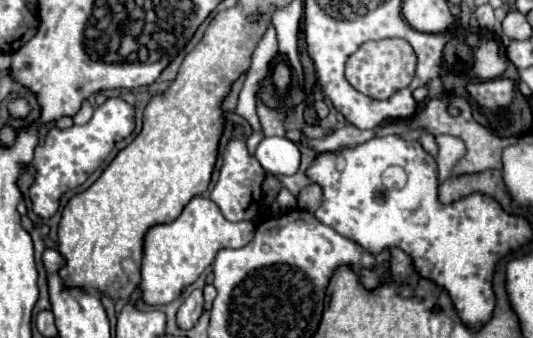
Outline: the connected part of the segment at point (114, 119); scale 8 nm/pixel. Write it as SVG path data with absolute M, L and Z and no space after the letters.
M108 98L102 106L96 108L92 120L84 126L56 128L52 126L46 138L36 146L34 158L28 166L34 168L34 184L30 186L32 210L40 218L52 218L58 210L60 196L74 188L75 184L83 184L90 172L94 172L106 156L112 152L116 140L120 136L130 136L134 130L134 108L122 98Z

